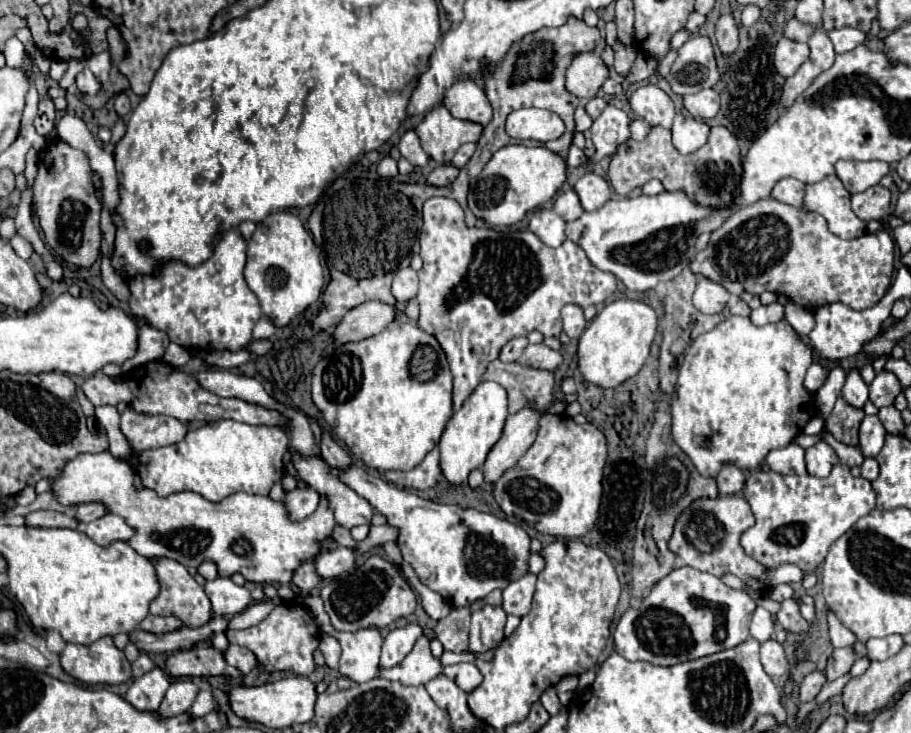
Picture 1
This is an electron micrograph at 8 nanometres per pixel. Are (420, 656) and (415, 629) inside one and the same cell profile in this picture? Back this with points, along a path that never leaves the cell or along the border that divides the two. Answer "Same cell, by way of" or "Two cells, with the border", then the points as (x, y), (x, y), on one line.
Two cells, with the border (379, 669), (397, 666), (412, 651), (412, 648), (414, 648), (416, 642), (422, 636), (425, 635)

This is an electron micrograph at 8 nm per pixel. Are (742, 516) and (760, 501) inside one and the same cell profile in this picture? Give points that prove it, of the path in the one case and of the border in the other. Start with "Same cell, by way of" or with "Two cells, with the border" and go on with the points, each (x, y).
Two cells, with the border (742, 493), (754, 513), (755, 524), (742, 534), (740, 544), (744, 552), (758, 562), (759, 565), (762, 565), (770, 574)

